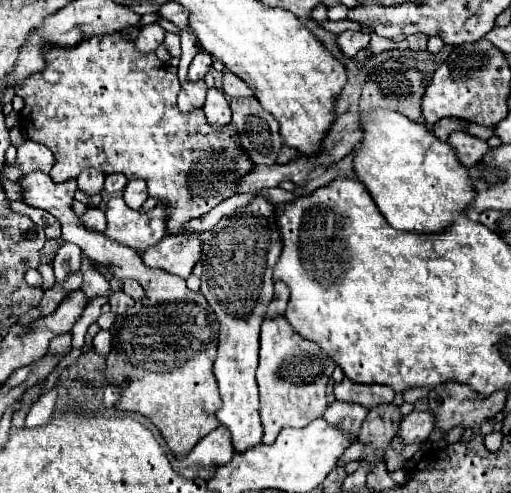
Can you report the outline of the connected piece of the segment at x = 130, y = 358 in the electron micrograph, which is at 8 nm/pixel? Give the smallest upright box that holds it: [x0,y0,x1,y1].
[18,172,222,458]

